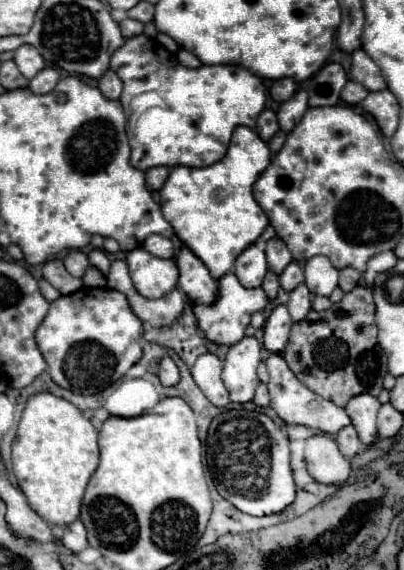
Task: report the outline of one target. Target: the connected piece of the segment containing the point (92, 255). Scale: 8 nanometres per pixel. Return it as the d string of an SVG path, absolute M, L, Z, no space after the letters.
M91 250L91 252L89 252L89 262L91 262L95 268L99 268L103 274L109 272L111 262L109 262L109 258L107 258L107 254L105 254L103 250Z

